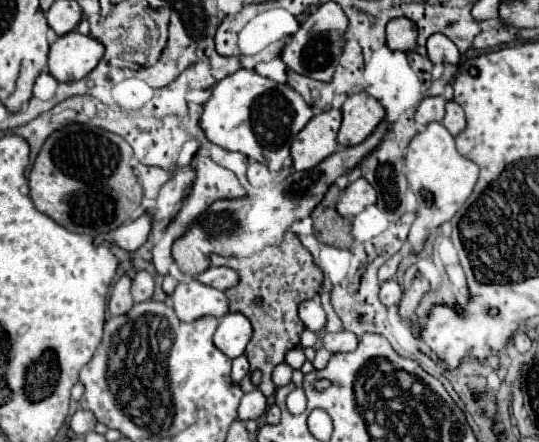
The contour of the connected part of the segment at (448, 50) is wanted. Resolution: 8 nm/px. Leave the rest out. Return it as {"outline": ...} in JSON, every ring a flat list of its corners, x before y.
{"outline":[[431,35,427,39,427,57,433,63,451,63,451,65,459,65,461,61,461,53,455,47,455,43,451,39,447,39,445,35]]}

